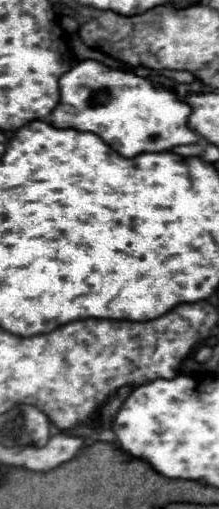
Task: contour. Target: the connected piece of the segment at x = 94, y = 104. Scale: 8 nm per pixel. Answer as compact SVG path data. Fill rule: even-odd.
M81 61L59 79L61 101L51 113L55 127L77 127L99 135L123 157L147 151L169 151L177 145L197 143L201 137L187 127L191 107L171 89L157 87L131 71L109 69L97 61Z

